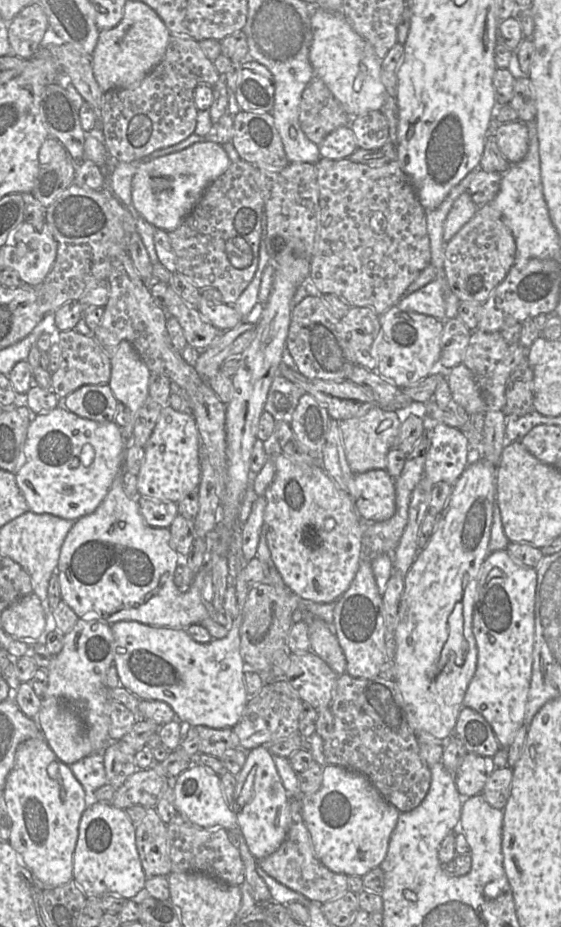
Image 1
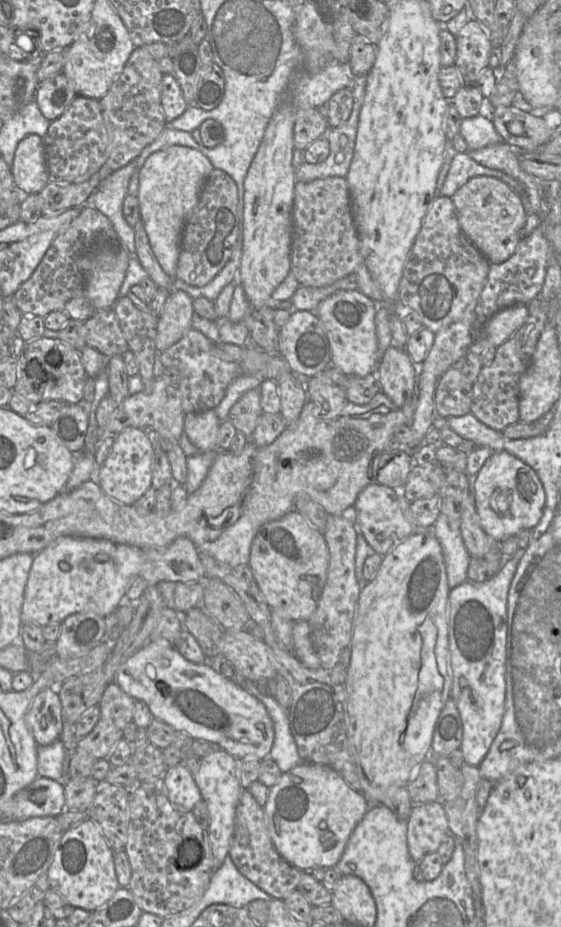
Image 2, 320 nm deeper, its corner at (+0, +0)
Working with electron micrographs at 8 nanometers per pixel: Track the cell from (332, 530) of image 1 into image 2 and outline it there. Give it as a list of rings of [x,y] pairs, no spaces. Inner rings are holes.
[[[294,509],[259,528],[251,544],[248,565],[271,611],[290,621],[308,621],[326,582],[329,550],[324,534]]]

